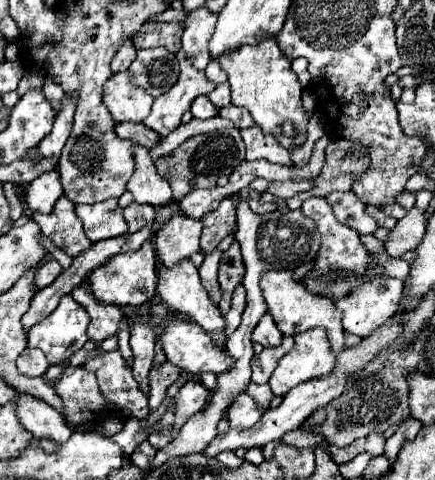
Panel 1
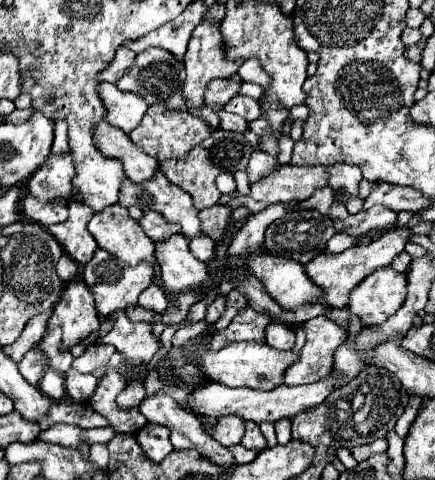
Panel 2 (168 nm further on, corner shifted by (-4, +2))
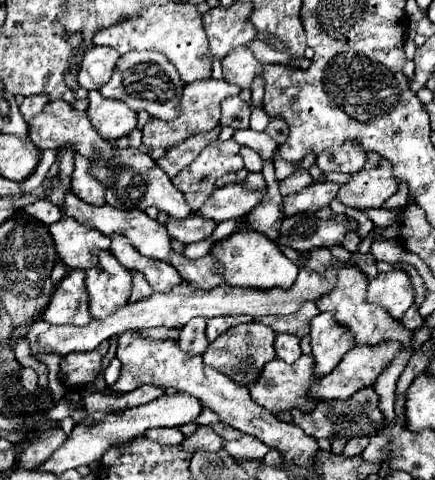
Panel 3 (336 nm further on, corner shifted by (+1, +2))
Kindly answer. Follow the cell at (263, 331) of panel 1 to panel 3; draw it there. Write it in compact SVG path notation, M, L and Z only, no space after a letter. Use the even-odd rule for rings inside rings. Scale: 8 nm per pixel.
M280 333L276 335L276 355L278 359L286 361L286 363L292 363L296 361L300 355L302 355L302 349L300 349L300 339L296 335L286 335L286 333Z

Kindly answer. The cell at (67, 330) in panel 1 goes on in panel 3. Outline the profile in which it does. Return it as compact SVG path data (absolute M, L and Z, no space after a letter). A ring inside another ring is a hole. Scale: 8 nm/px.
M68 271L58 283L56 293L48 309L44 311L44 321L50 325L88 325L92 321L88 311L88 291L84 285L84 271Z

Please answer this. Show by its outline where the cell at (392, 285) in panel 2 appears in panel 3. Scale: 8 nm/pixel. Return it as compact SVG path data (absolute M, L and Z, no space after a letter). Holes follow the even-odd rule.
M388 271L378 273L378 277L370 279L368 285L368 301L382 303L394 319L402 319L408 307L414 305L414 287L410 283L408 273L404 271Z

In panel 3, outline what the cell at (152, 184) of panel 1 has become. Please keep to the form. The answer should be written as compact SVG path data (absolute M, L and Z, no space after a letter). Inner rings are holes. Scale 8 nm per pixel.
M50 101L48 105L44 105L44 109L32 117L32 121L28 123L28 127L32 129L28 135L30 135L30 141L40 149L60 149L62 145L70 143L70 147L74 147L80 155L88 157L88 159L104 159L104 161L110 161L112 155L114 155L114 143L102 139L96 129L92 127L90 119L86 113L80 113L76 109L70 109L70 105L66 101Z

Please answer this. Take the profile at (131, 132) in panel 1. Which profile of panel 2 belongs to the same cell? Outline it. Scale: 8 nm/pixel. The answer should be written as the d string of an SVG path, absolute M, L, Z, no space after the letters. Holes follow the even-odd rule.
M177 111L177 113L163 113L163 115L145 115L141 125L129 133L133 143L141 147L145 153L151 153L157 161L171 159L171 157L185 157L191 147L199 145L205 137L209 137L211 129L197 117L193 117L187 111Z

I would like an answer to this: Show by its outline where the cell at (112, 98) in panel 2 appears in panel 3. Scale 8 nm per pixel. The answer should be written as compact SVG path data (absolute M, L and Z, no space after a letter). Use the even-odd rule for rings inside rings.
M90 91L88 101L88 117L92 121L92 127L106 141L116 141L118 137L128 135L136 127L136 113L128 109L124 101L104 99L98 91Z

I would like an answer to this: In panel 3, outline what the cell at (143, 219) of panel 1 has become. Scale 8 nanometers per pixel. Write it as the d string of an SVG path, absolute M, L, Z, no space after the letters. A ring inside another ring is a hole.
M192 215L192 217L182 219L182 221L170 219L170 221L166 223L166 229L168 229L168 233L170 233L174 239L178 239L178 241L184 243L184 245L188 245L188 243L196 243L196 241L208 239L208 237L214 233L216 225L218 225L218 223L212 221L212 219L206 219L206 217L202 217L202 215Z

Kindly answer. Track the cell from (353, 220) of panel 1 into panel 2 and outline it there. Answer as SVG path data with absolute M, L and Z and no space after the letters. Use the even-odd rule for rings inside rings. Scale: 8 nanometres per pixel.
M345 163L333 165L333 167L327 167L327 171L329 171L329 187L343 195L341 201L347 201L349 197L359 195L359 181L363 177L357 165L345 165Z

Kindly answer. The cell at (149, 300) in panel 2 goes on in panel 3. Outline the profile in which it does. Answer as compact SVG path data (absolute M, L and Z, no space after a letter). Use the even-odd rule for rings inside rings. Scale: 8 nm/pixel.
M132 271L132 293L130 293L130 301L138 301L138 299L142 299L142 297L148 297L148 293L152 293L152 289L148 287L148 283L146 283L146 279L142 277L142 273L140 271Z

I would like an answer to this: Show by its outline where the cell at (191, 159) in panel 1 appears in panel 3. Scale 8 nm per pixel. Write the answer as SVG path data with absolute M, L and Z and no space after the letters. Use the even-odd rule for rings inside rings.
M214 141L208 145L194 163L182 169L174 179L174 187L180 189L186 197L186 203L192 211L198 211L204 201L214 191L214 183L218 177L226 173L236 173L244 167L240 157L240 145L230 141Z

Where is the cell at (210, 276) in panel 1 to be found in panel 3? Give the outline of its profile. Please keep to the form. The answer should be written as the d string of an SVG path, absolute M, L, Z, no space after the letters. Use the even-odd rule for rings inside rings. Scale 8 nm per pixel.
M196 317L190 323L184 325L182 333L180 333L180 349L188 351L188 353L196 353L202 355L204 349L208 347L208 339L206 339L206 319L204 317Z

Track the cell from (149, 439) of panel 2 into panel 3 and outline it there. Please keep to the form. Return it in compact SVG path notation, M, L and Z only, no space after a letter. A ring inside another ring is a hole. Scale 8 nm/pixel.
M158 427L158 429L148 429L146 437L148 437L150 441L160 443L160 445L178 445L178 443L184 439L182 431L176 429L176 427Z

